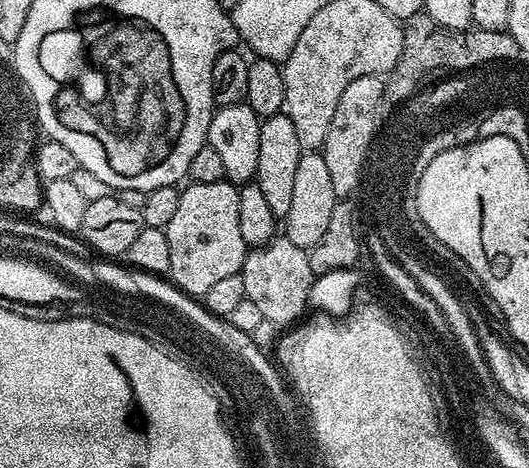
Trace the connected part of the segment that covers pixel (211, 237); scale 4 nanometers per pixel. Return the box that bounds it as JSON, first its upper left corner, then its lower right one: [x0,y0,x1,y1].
[164,180,247,296]

